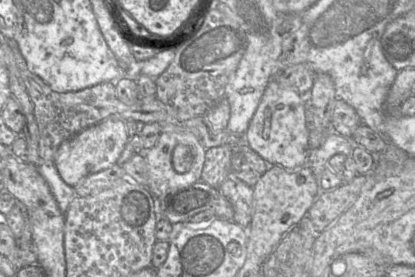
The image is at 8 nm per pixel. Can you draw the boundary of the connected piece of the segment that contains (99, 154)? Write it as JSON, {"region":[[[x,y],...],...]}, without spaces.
{"region":[[[109,117],[65,140],[57,151],[54,164],[64,182],[74,187],[84,177],[116,164],[129,140],[125,121]]]}

